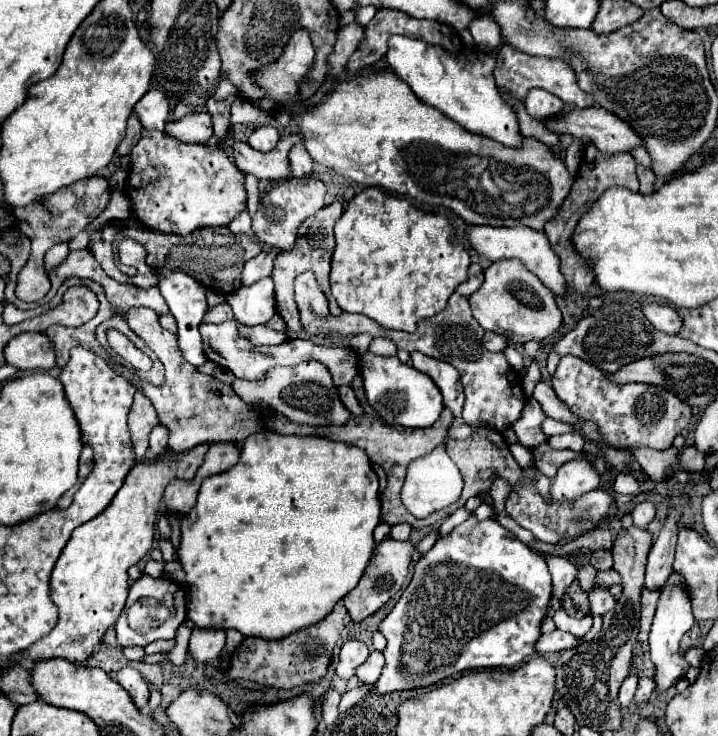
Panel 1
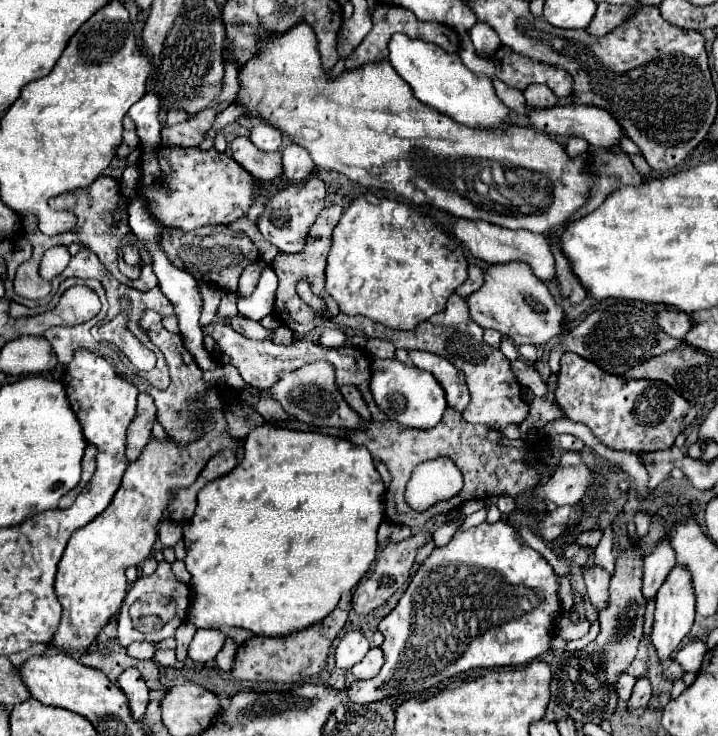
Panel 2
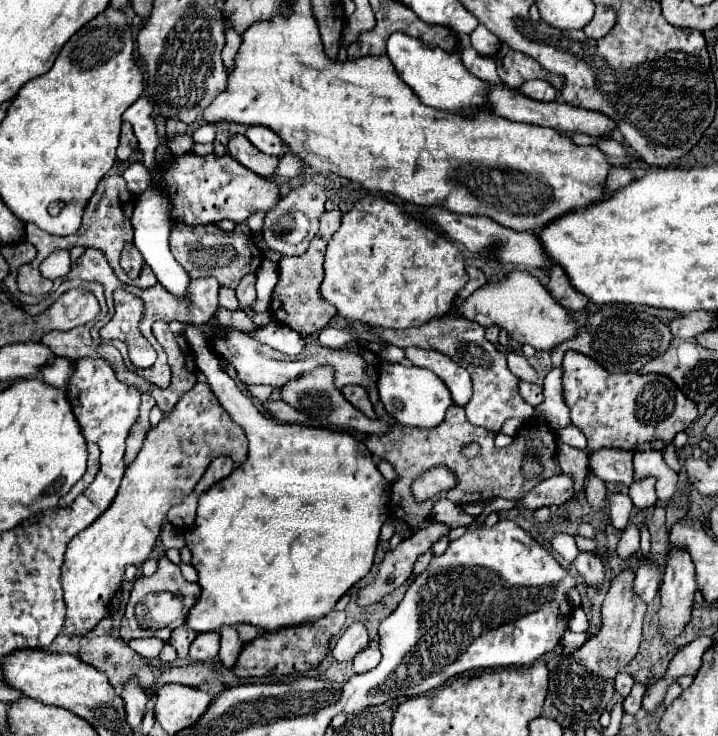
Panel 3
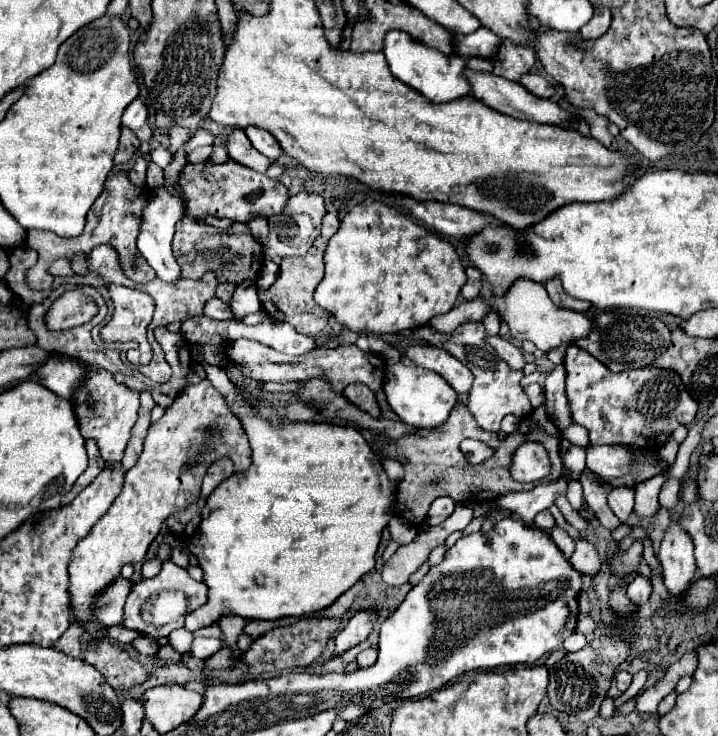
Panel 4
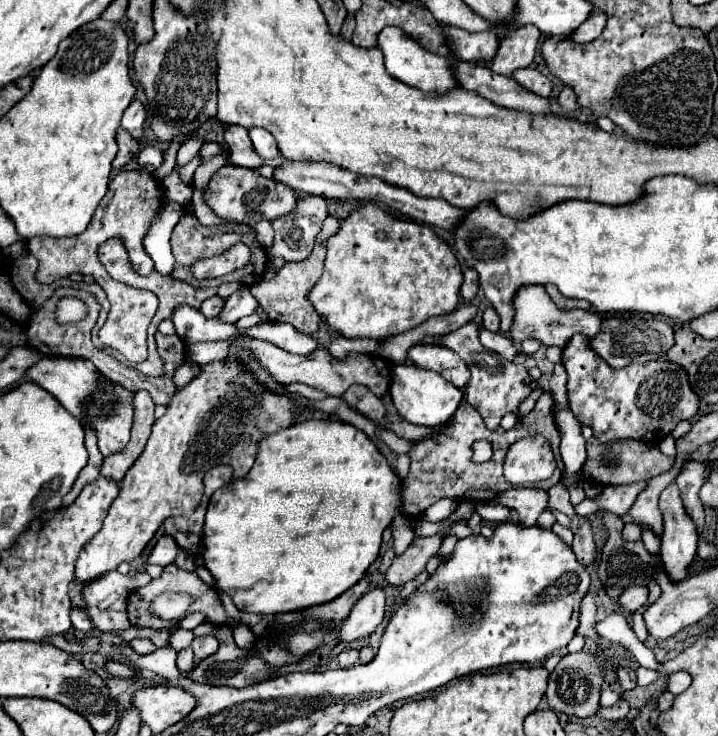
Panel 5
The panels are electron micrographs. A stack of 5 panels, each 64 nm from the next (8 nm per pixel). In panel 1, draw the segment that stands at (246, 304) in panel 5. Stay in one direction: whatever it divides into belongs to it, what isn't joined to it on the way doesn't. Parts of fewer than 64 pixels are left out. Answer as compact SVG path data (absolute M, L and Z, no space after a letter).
M276 250L272 254L260 252L256 258L248 260L248 264L242 270L242 286L252 286L262 276L270 276L272 264L274 264L274 256L276 256Z

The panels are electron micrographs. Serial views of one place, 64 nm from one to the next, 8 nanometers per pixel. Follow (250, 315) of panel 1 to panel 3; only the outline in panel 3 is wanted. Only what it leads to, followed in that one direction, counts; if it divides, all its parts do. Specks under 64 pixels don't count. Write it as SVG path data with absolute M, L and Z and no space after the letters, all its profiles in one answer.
M264 258L258 272L256 272L256 292L258 292L258 300L252 306L252 312L266 312L268 304L270 304L270 294L272 288L278 282L278 266L276 262Z

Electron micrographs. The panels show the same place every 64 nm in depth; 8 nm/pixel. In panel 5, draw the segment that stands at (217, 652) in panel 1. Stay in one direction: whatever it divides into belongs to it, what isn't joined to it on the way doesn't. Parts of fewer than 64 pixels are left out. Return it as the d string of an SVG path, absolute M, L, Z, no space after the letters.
M196 636L192 640L192 650L194 650L196 660L208 658L210 654L214 654L218 650L218 640L214 636Z

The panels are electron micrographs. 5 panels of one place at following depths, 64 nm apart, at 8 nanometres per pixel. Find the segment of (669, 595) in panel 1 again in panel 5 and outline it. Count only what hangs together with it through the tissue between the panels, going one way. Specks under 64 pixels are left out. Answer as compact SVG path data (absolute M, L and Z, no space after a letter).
M670 484L660 494L660 512L664 516L664 534L660 556L670 580L678 582L688 576L688 566L696 558L698 532L694 520L682 504L680 492Z

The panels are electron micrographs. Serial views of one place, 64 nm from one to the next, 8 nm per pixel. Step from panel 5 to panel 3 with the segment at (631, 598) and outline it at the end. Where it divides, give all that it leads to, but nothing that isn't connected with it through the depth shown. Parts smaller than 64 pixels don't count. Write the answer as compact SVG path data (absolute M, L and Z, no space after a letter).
M646 560L644 564L640 564L634 578L634 594L640 600L650 602L658 592L658 576L660 576L658 566L652 560Z

